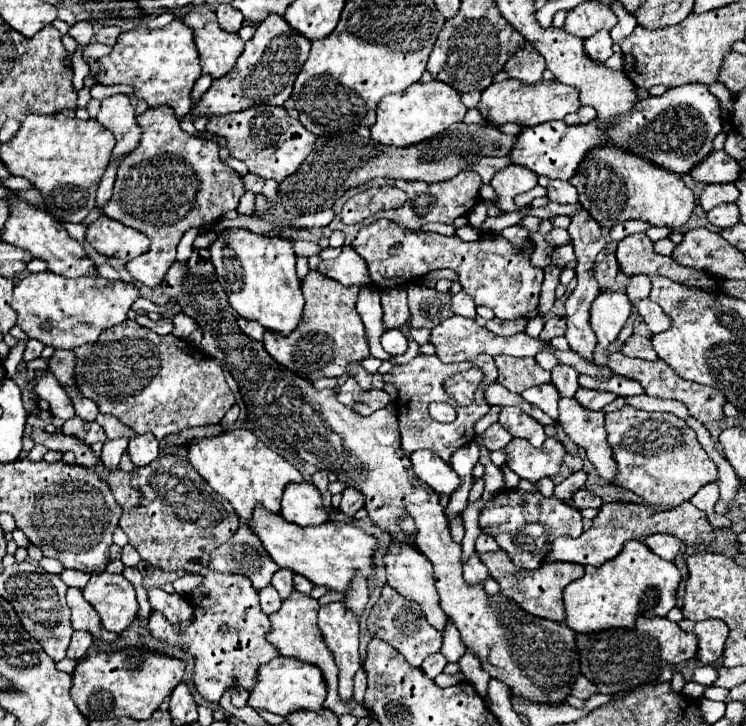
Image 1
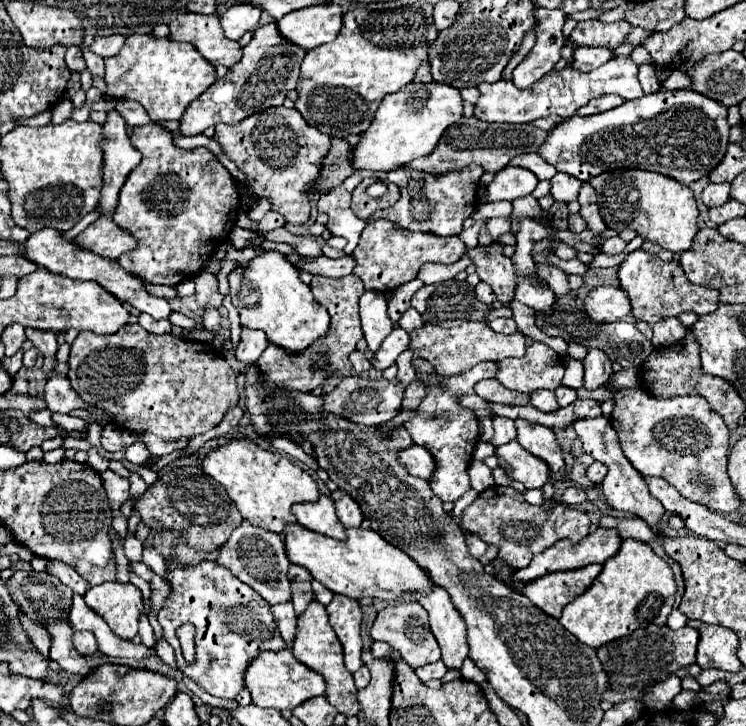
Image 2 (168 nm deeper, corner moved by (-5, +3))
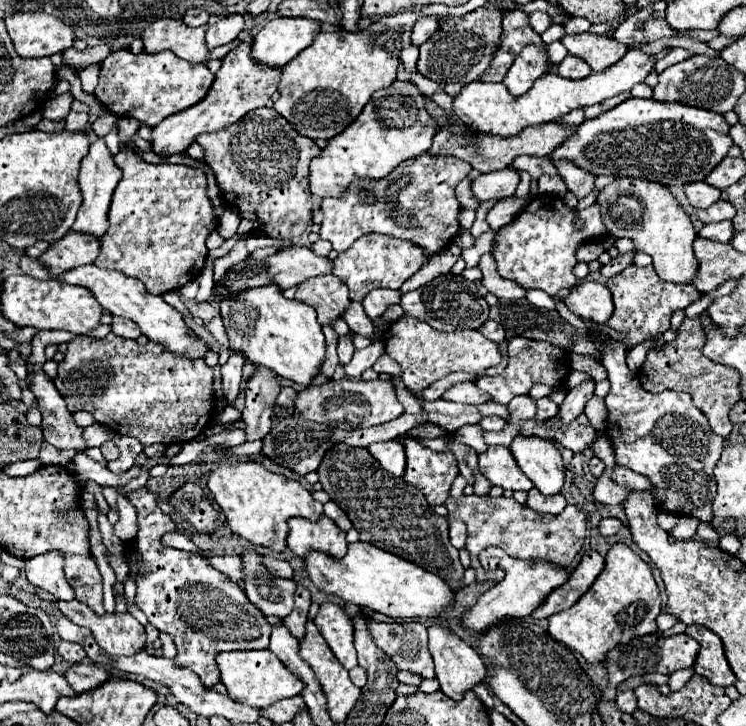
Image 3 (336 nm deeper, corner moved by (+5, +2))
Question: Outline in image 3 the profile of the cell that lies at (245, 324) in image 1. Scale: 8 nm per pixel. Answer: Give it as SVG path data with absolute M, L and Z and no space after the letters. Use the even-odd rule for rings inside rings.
M232 353L230 359L222 365L222 383L224 383L224 395L232 403L238 395L240 381L242 381L242 367L244 367L246 357L242 353Z

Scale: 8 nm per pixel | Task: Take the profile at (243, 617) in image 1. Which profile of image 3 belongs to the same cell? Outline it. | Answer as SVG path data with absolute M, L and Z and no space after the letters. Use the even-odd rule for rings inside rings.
M146 487L128 495L128 501L138 511L138 535L132 547L140 553L142 567L136 573L136 603L158 631L166 631L178 655L174 663L182 669L194 671L206 689L220 681L216 657L222 651L238 649L268 649L270 623L254 607L246 593L224 573L216 571L206 557L164 547L160 537L166 531L176 531L174 521L156 505L156 495Z

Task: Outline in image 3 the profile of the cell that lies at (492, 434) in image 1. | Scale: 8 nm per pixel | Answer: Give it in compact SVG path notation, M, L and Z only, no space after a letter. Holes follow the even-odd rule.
M486 417L486 419L482 419L478 425L480 425L482 429L486 429L486 431L502 431L502 429L506 427L506 423L504 423L500 417Z

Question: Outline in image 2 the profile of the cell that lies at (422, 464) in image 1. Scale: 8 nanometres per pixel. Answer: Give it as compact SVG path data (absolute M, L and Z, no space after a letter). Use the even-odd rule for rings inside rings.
M416 444L400 450L398 462L412 476L418 476L418 478L424 478L424 480L430 480L430 476L432 476L432 456L430 456L430 452L426 452L424 448L420 448Z

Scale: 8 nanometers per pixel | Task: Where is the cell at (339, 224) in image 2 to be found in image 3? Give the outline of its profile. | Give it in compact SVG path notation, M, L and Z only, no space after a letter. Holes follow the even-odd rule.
M422 153L420 157L398 165L398 169L394 169L394 173L390 173L390 177L384 177L382 181L366 179L366 189L370 189L378 197L372 205L362 203L362 199L358 197L358 183L362 183L362 179L358 179L354 181L354 185L350 185L350 189L346 189L346 193L342 193L342 197L322 199L320 209L324 213L324 221L320 239L330 241L336 251L346 251L358 237L374 231L412 241L424 247L428 255L434 255L448 243L452 243L452 239L460 231L460 203L454 197L454 189L470 173L470 169L472 167L462 159Z

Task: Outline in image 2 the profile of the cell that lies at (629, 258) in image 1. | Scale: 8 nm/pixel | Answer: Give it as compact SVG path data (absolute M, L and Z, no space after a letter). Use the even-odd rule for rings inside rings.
M634 250L620 264L618 278L620 278L620 288L630 298L634 318L644 320L648 324L660 322L668 316L680 316L682 312L688 312L688 310L696 310L696 314L702 316L702 314L710 314L718 308L718 290L700 288L700 286L692 284L684 276L678 260L662 262L650 252Z

